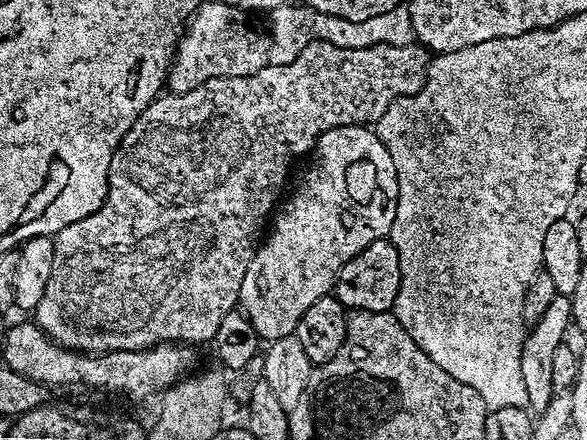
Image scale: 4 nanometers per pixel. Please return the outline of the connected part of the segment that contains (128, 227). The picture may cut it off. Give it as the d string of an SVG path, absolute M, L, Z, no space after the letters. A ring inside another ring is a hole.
M319 40L308 44L306 49L302 49L301 55L289 64L266 66L242 77L218 77L186 93L161 94L135 119L134 125L126 128L124 136L116 145L114 157L108 160L108 192L104 204L95 208L88 217L82 217L82 221L66 225L66 229L62 229L52 239L54 265L50 269L50 281L46 281L46 293L42 293L42 301L38 301L34 312L36 326L42 328L59 347L83 351L86 355L105 355L107 351L144 351L147 347L159 347L162 343L211 344L214 333L218 333L222 317L233 311L240 300L242 277L281 198L280 190L288 179L292 158L295 155L307 156L315 148L316 140L330 129L375 124L382 113L390 109L394 100L401 95L413 95L422 89L424 78L428 76L429 62L428 48L419 45L399 47L380 43L368 48L348 49Z

